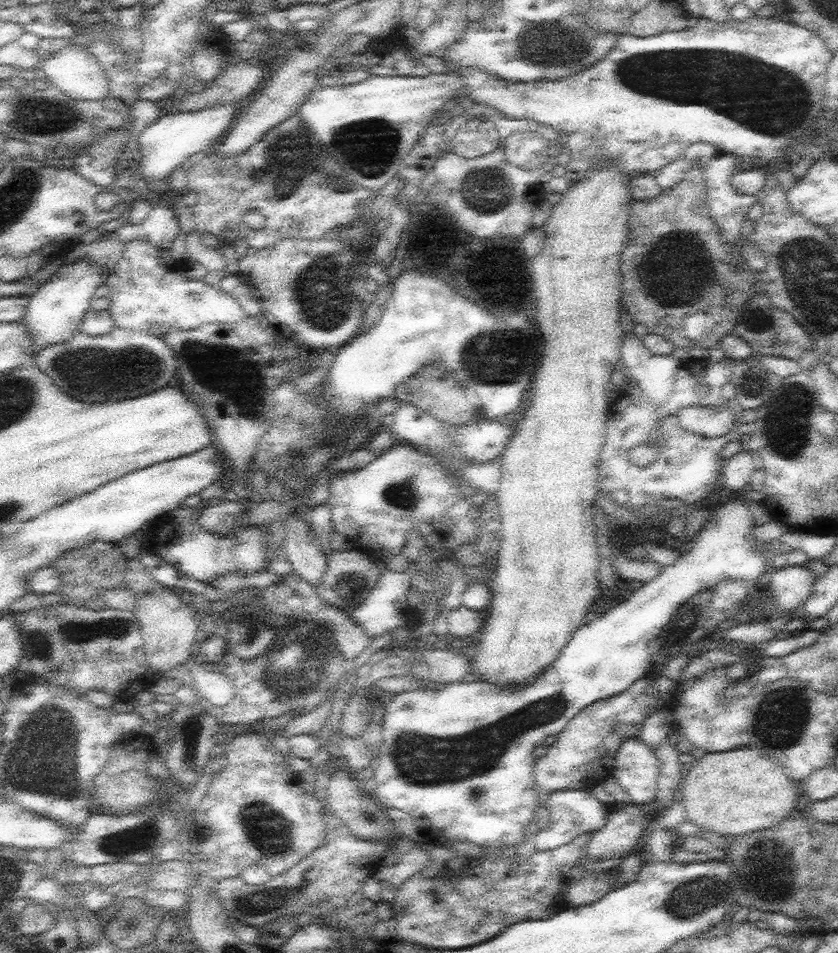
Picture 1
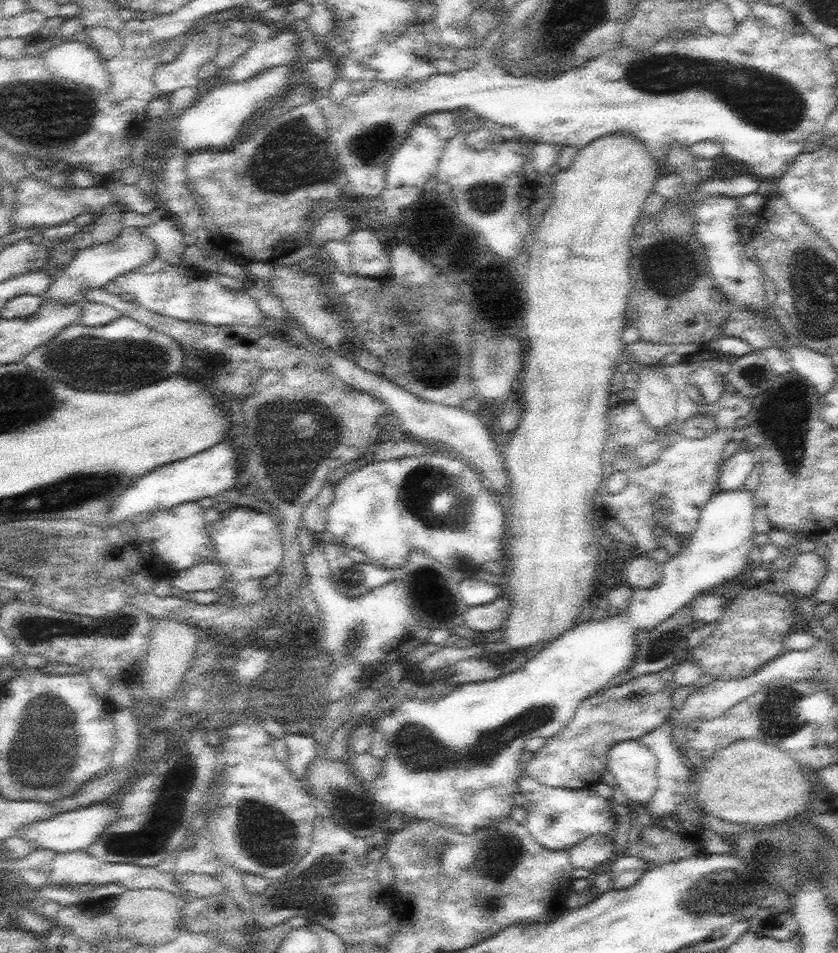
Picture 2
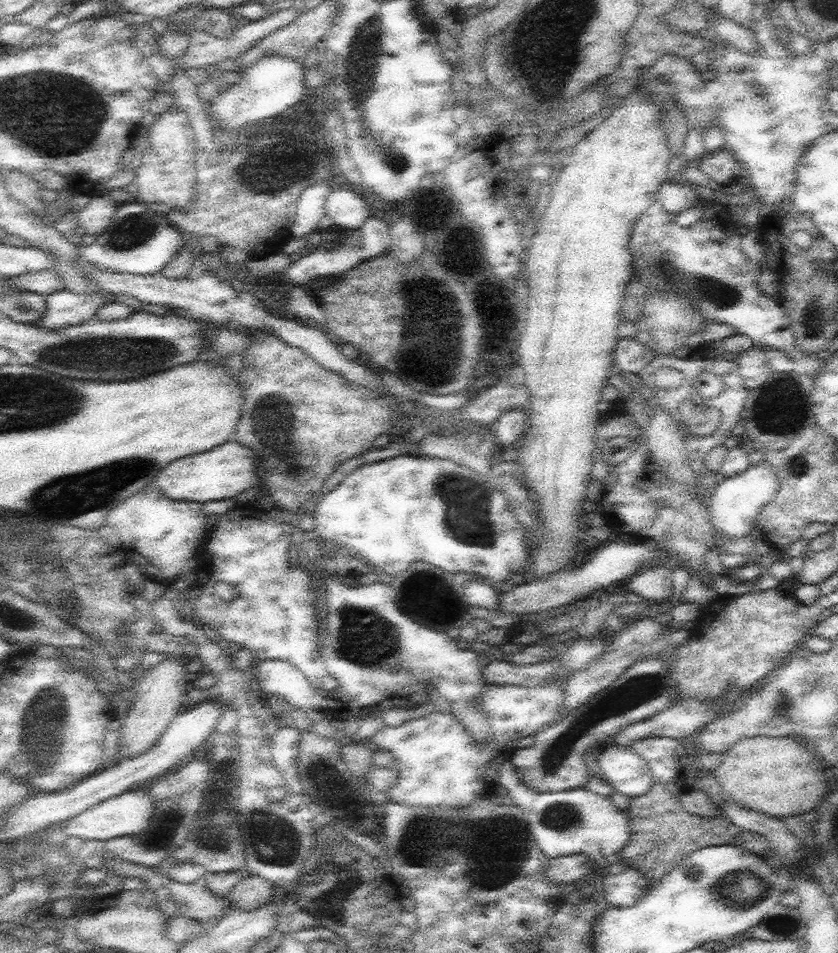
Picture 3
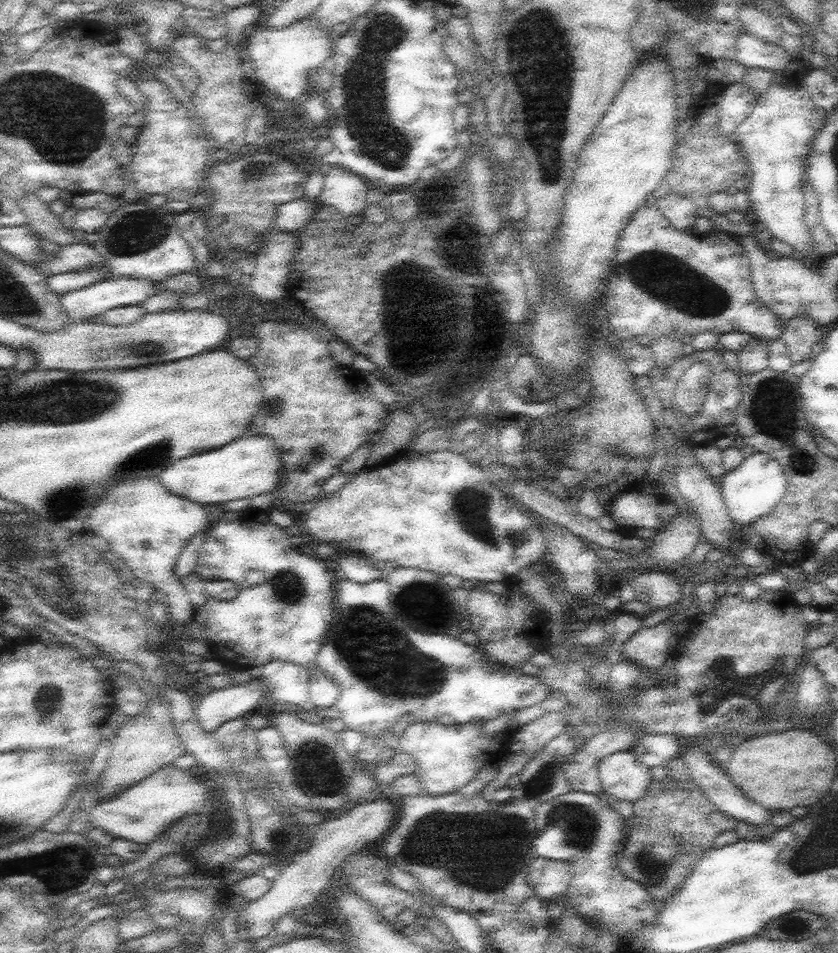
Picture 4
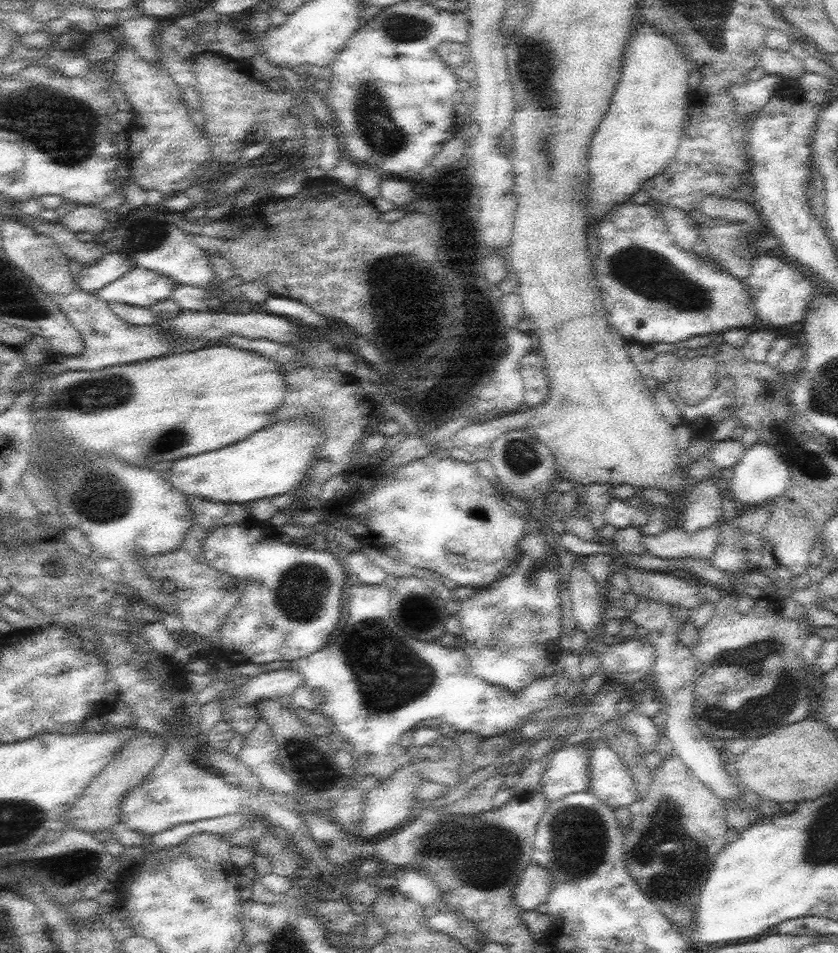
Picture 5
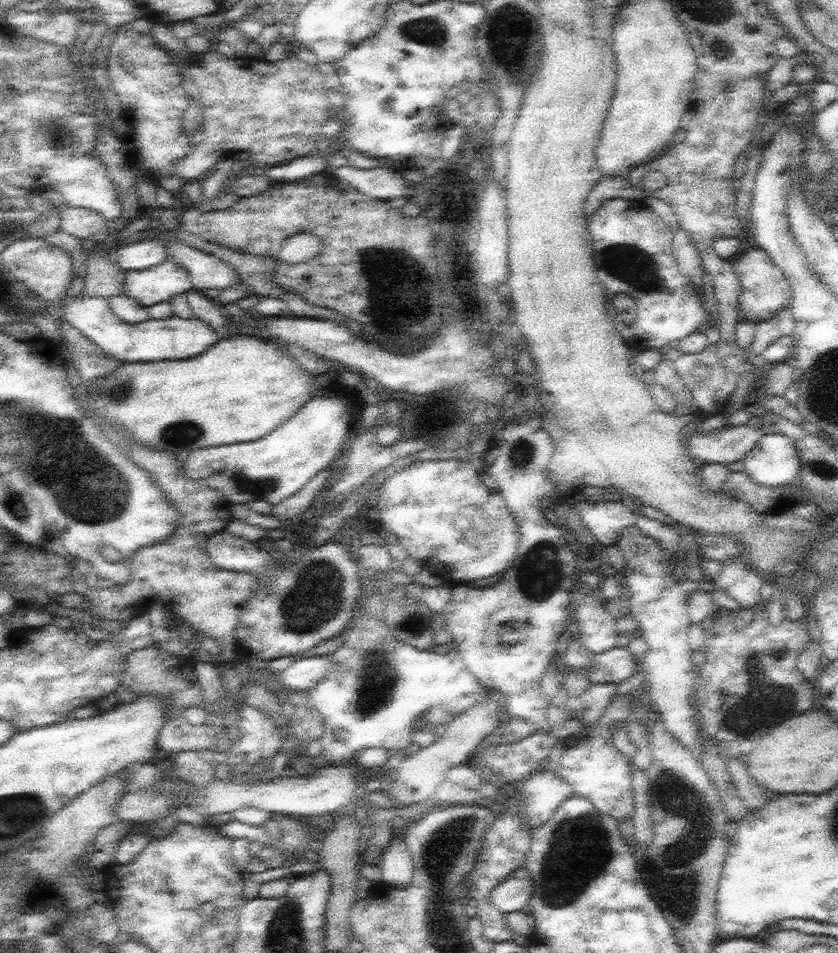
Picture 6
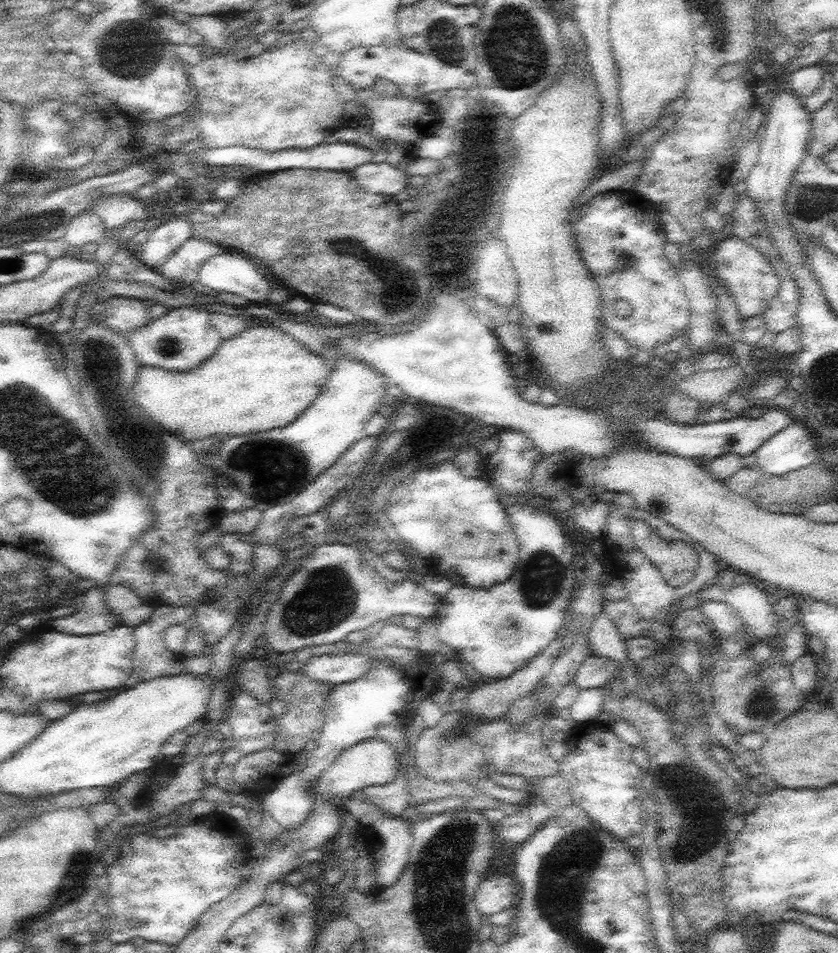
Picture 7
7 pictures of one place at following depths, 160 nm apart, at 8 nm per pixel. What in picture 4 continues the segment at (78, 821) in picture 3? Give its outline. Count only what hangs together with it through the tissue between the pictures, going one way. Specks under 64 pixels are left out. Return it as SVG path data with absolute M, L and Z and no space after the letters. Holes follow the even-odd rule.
M170 763L109 801L92 807L88 811L89 820L94 828L104 829L114 838L149 845L177 820L201 811L209 797L208 782L205 778L197 777Z

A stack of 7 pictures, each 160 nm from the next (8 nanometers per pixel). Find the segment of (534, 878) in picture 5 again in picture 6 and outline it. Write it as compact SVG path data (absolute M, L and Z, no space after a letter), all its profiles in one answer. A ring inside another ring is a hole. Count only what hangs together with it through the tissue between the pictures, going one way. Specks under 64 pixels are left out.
M522 865L492 889L490 902L504 913L522 912L528 908L533 892L532 877L529 870Z

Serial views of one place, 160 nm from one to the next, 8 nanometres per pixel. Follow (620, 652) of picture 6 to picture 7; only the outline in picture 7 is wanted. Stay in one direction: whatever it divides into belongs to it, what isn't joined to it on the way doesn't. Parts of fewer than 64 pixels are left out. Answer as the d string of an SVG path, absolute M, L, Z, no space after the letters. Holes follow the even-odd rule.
M592 654L582 663L573 682L580 690L598 688L611 681L619 670L620 666L612 659Z

